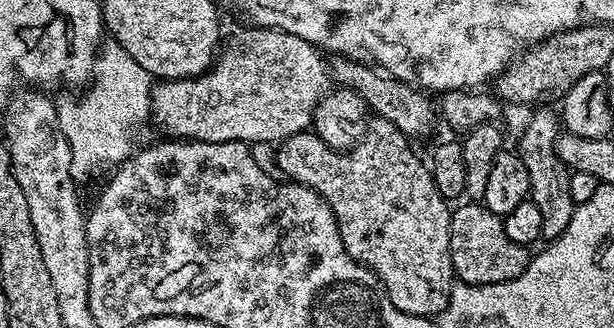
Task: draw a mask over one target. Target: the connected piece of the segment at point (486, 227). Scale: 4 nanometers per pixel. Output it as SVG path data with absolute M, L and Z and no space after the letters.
M462 202L450 213L450 253L452 254L452 266L455 277L461 283L475 284L476 286L488 286L514 280L530 265L532 252L529 247L520 242L512 242L508 238L508 230L504 230L503 217L492 214L486 205L481 202Z

